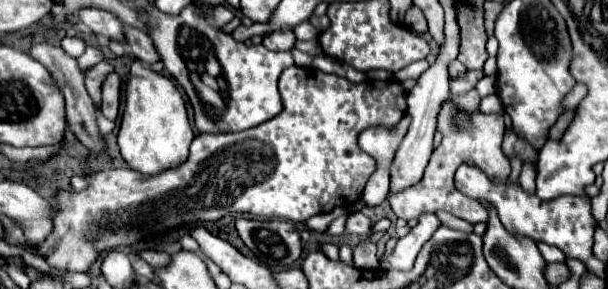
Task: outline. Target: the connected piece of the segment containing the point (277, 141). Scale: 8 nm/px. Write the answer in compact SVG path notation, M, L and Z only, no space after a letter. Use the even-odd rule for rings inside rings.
M292 66L288 70L282 72L280 76L280 84L278 84L278 90L280 90L280 96L282 96L282 112L274 118L270 118L268 122L262 122L260 126L254 126L250 130L244 130L244 132L234 132L234 134L198 134L192 144L190 144L190 154L188 158L180 164L180 166L174 166L174 168L166 168L158 174L142 174L138 170L132 170L132 168L118 168L118 170L104 170L104 172L96 172L90 176L90 184L86 190L82 192L62 192L58 196L58 204L60 204L60 210L54 214L54 230L52 230L52 236L46 238L46 242L42 246L38 246L40 254L46 258L48 264L56 266L56 268L62 268L62 270L68 270L68 272L86 272L88 266L96 260L96 256L102 252L102 250L112 250L112 248L118 248L118 246L128 246L128 244L134 244L136 240L140 238L146 238L154 232L164 232L164 230L172 230L180 224L198 224L198 222L216 222L220 220L224 214L228 212L248 212L252 216L258 216L258 218L284 218L284 220L292 220L292 222L306 222L308 218L316 216L316 214L324 214L324 212L330 212L336 204L340 206L348 206L348 204L356 204L360 198L362 198L362 190L368 182L368 178L372 176L374 168L376 168L376 162L374 158L370 158L366 152L362 152L356 144L356 138L362 130L370 128L370 126L376 126L376 124L384 124L384 126L394 126L406 112L406 90L400 82L396 80L366 80L366 82L360 82L360 84L354 84L354 82L348 82L346 78L340 78L336 74L326 74L326 72L320 72L316 68L300 68L300 66Z

